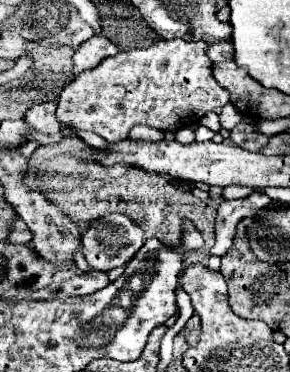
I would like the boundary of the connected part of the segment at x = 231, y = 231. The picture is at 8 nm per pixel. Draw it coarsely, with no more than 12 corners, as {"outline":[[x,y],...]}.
{"outline":[[263,193],[223,201],[215,217],[211,255],[225,257],[237,223],[269,205]]}

